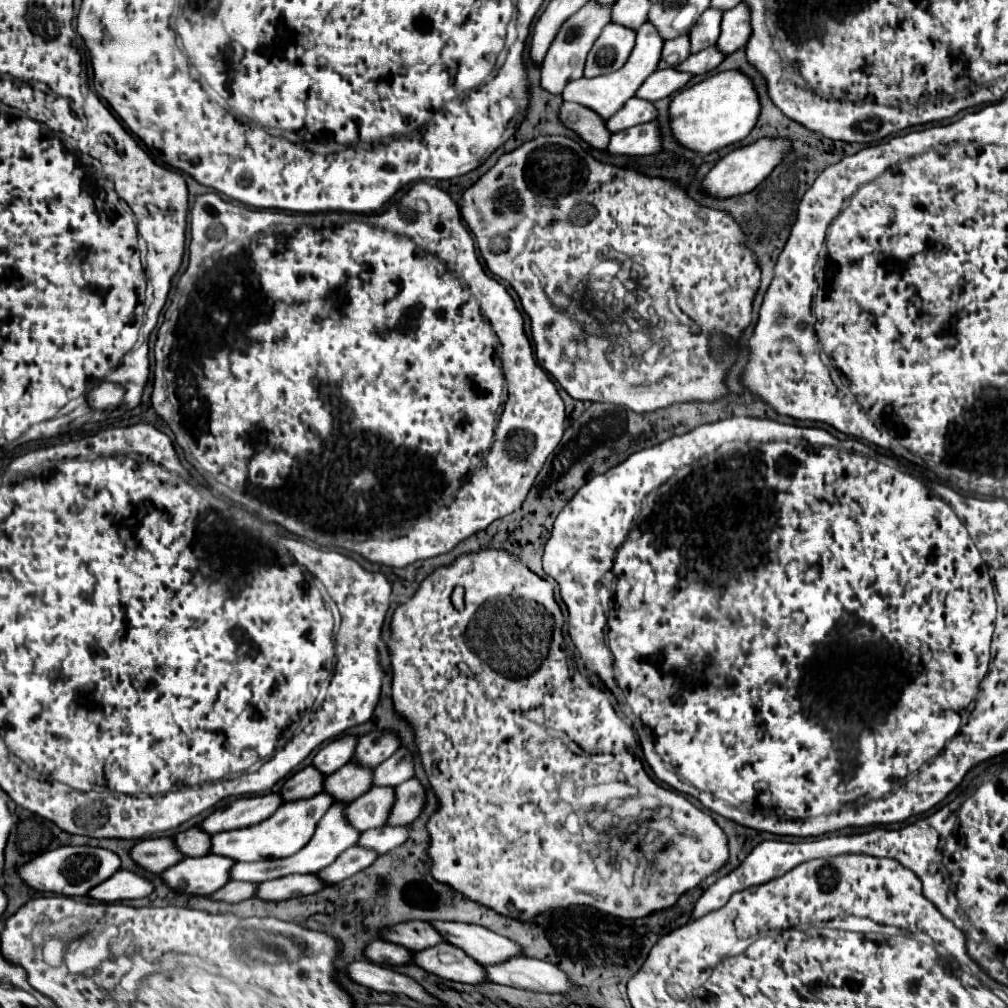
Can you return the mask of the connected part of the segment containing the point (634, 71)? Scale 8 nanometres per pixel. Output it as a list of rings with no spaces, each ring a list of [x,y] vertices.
[[[645,22],[637,30],[635,48],[623,68],[619,68],[613,74],[605,74],[605,76],[597,76],[597,78],[579,78],[579,80],[569,82],[563,90],[563,100],[577,102],[577,104],[593,110],[595,114],[599,114],[603,120],[609,120],[609,116],[613,116],[621,108],[621,104],[625,104],[625,100],[635,96],[637,88],[647,80],[647,76],[657,70],[657,64],[661,58],[661,48],[663,48],[661,36],[657,36],[657,30],[649,22]]]

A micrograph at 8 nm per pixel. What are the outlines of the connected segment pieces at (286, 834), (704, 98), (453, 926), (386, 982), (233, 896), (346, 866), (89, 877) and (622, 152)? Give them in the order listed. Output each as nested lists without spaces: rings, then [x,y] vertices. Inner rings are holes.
[[[321,792],[309,800],[295,800],[293,804],[281,804],[277,812],[263,820],[261,824],[249,826],[249,828],[239,828],[239,830],[229,830],[229,832],[219,832],[211,836],[211,850],[209,854],[225,856],[235,862],[257,862],[257,860],[273,860],[273,858],[287,858],[299,852],[313,836],[317,822],[321,816],[329,810],[333,800]]]
[[[727,70],[727,72],[713,74],[691,88],[683,88],[669,104],[669,126],[671,126],[673,138],[683,148],[693,150],[697,154],[711,154],[729,144],[743,140],[753,130],[753,124],[757,122],[757,112],[759,112],[759,100],[757,100],[753,82],[739,70]]]
[[[433,920],[431,926],[447,940],[447,944],[461,948],[479,964],[497,964],[497,960],[507,960],[509,956],[521,954],[521,948],[517,948],[517,944],[513,944],[509,938],[481,926],[439,920]]]
[[[357,960],[357,962],[347,964],[345,974],[353,982],[357,982],[365,988],[373,988],[377,992],[397,992],[397,994],[405,994],[425,1006],[439,1006],[439,1000],[435,1000],[431,994],[427,994],[415,980],[411,980],[403,974],[397,974],[389,968],[371,964],[367,960]]]
[[[229,882],[225,884],[221,890],[213,892],[213,896],[209,896],[211,900],[223,900],[223,902],[241,902],[245,898],[255,896],[255,886],[251,882]]]
[[[353,846],[353,848],[345,850],[331,866],[317,872],[317,876],[323,884],[333,886],[333,884],[339,884],[341,880],[353,876],[355,872],[361,872],[361,868],[367,868],[369,864],[373,864],[375,858],[377,858],[377,852],[365,852],[365,848]]]
[[[61,846],[49,852],[43,852],[23,864],[19,868],[21,880],[35,890],[41,892],[53,892],[61,896],[83,896],[87,894],[95,884],[101,884],[107,880],[113,872],[119,870],[119,858],[117,854],[105,850],[105,848],[93,848],[93,846]]]
[[[657,122],[639,124],[637,128],[627,128],[625,132],[611,134],[607,152],[613,156],[649,156],[661,150],[661,136]]]

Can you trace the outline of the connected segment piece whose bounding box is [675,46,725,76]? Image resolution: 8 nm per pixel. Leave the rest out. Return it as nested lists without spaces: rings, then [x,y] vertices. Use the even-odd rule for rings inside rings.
[[[713,46],[713,48],[705,48],[705,52],[697,52],[697,56],[689,56],[685,62],[675,66],[675,70],[689,72],[693,76],[707,74],[709,70],[717,68],[723,62],[723,58],[725,56],[721,56],[721,52],[717,52],[717,46]]]

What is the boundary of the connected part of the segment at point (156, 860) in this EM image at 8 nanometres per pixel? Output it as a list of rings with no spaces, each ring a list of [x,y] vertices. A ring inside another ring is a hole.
[[[169,838],[141,840],[129,850],[129,856],[135,864],[139,864],[151,874],[159,874],[183,858],[177,856],[177,848],[173,848],[173,840]]]

